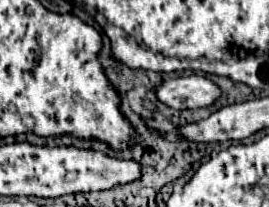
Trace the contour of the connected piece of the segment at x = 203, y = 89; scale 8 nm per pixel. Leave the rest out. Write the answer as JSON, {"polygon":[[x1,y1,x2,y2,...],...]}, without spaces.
{"polygon":[[201,74,179,76,157,88,157,98,175,110,211,106,219,96,219,86]]}

